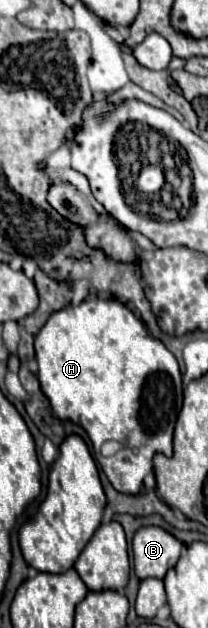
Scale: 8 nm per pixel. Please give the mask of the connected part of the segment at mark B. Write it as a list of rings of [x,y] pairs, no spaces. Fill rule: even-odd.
[[[157,526],[141,528],[133,538],[133,562],[139,580],[159,578],[163,580],[167,570],[175,566],[183,544]]]

